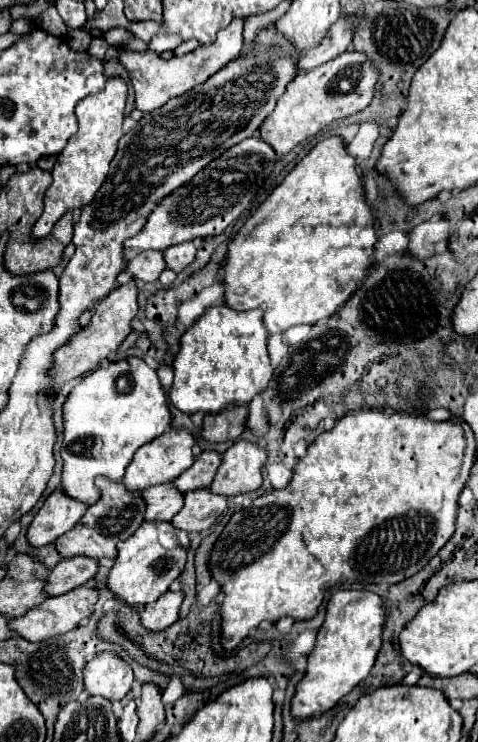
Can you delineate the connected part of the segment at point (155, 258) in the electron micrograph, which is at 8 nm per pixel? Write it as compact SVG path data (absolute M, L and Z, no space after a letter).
M158 250L140 252L140 254L134 256L134 258L128 262L128 266L126 266L126 270L130 270L132 276L134 276L136 280L142 280L142 282L156 282L164 268L166 268L164 256L162 256L162 252L158 252Z

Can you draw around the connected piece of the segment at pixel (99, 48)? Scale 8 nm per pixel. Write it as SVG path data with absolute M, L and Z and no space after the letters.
M92 38L92 42L90 42L90 48L88 48L88 54L94 58L98 58L98 60L102 60L104 58L104 52L106 52L106 48L108 48L108 44L102 40L102 38Z

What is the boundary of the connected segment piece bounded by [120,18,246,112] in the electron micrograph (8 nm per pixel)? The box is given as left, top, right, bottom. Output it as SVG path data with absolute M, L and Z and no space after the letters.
M234 18L230 22L230 26L226 26L222 32L218 32L218 38L214 44L210 44L210 48L196 48L196 50L184 54L182 58L162 60L160 56L156 56L152 52L144 52L144 54L122 52L120 62L128 68L132 86L136 90L136 108L142 112L160 108L170 98L190 92L196 84L204 82L208 76L218 72L228 60L236 58L244 46L244 22L246 22L246 18Z

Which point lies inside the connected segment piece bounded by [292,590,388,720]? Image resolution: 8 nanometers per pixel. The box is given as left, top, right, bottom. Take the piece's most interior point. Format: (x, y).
(351, 637)

